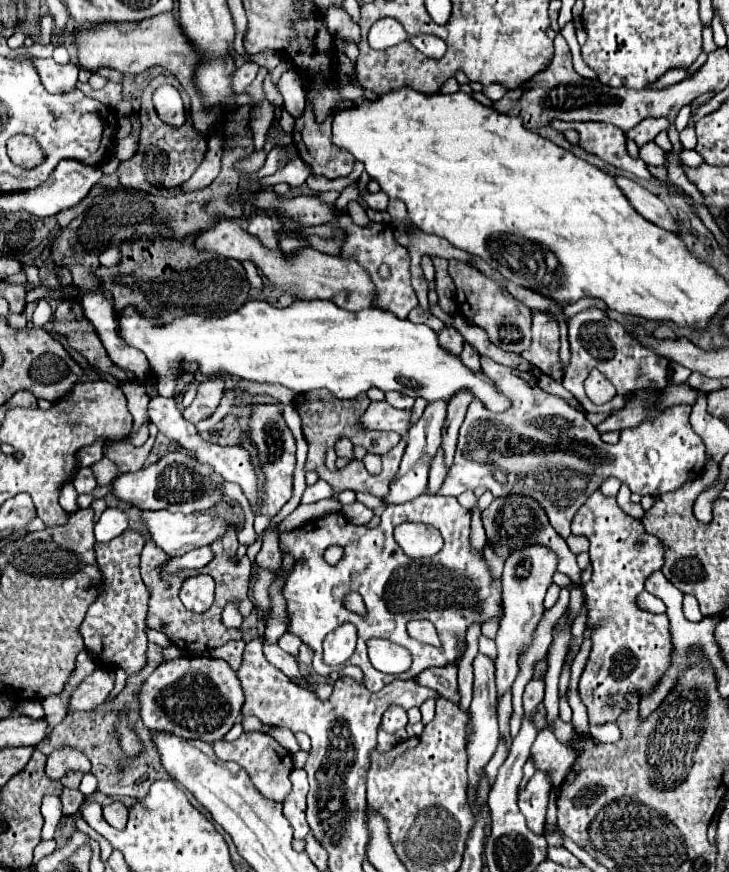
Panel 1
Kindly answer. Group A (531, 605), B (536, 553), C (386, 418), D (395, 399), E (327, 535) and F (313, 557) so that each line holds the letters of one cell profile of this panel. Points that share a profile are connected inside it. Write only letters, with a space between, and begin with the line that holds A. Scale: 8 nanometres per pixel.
A B
C
D
E F

